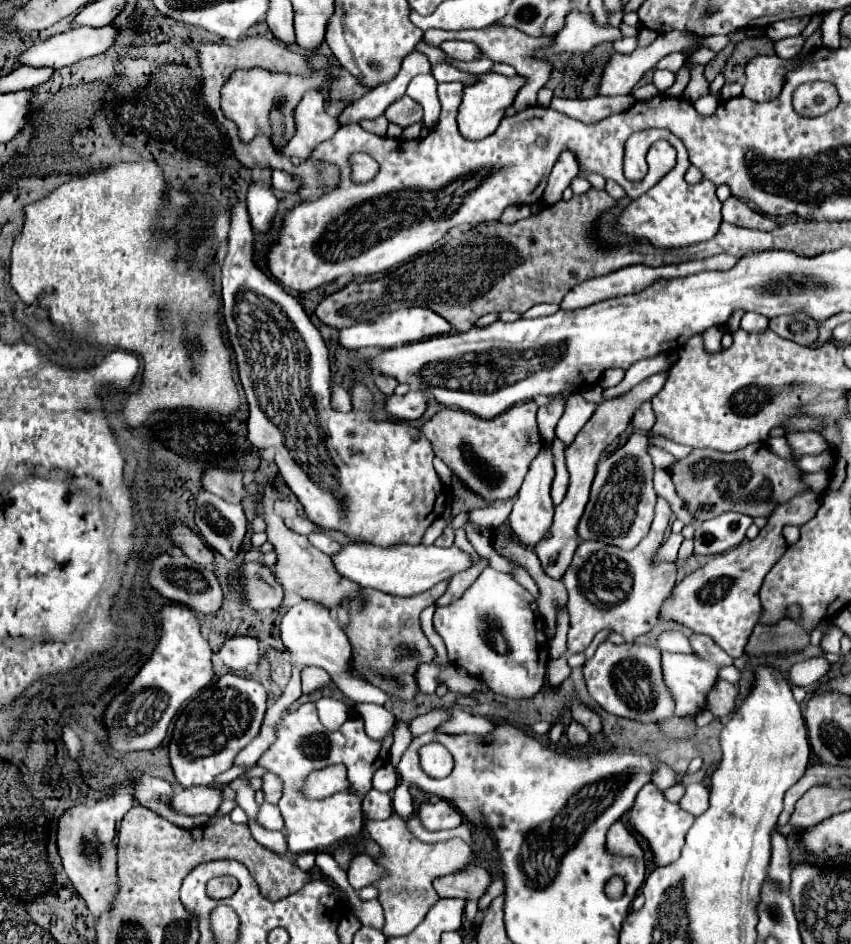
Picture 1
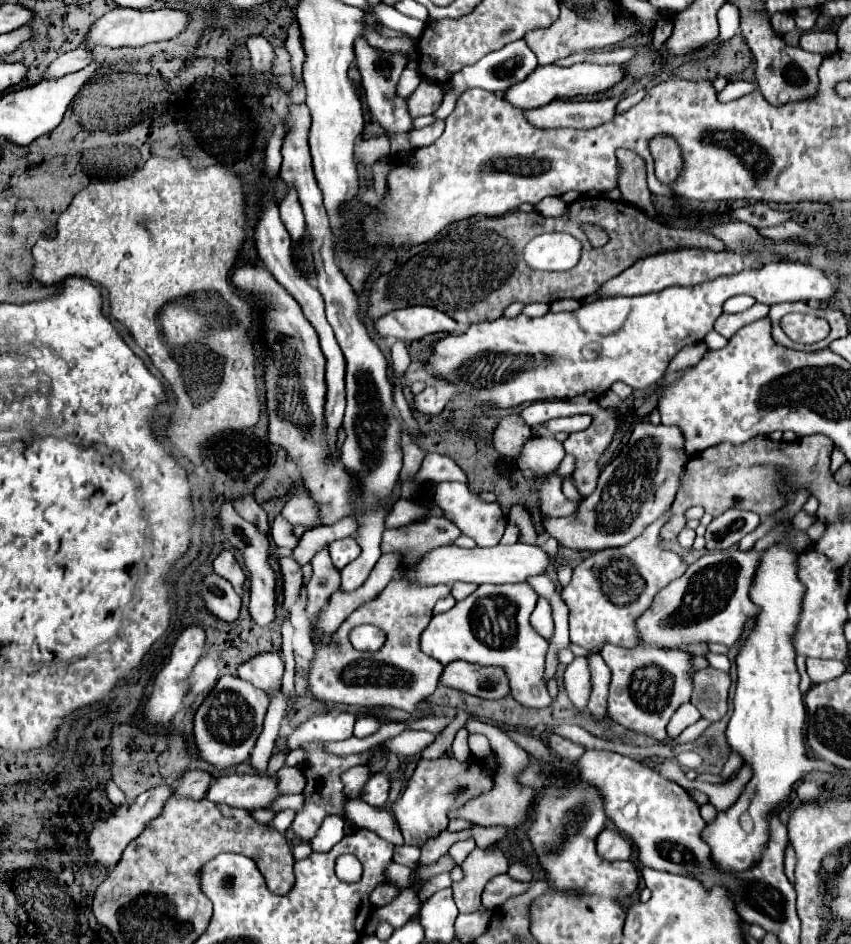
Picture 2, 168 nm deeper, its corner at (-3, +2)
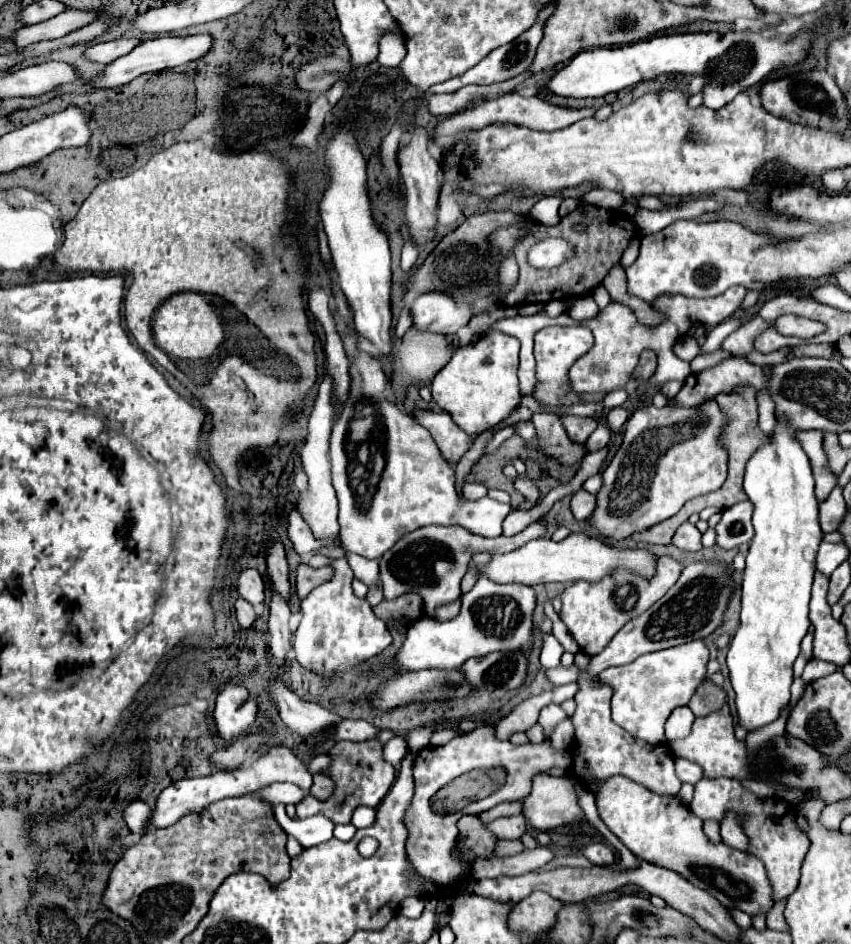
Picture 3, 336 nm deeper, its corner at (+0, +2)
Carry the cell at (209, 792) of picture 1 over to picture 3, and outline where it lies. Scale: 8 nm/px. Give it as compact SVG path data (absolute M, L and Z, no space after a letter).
M272 784L272 786L266 786L262 788L260 792L256 792L258 796L266 798L268 802L272 802L274 806L278 802L284 802L284 804L298 804L302 802L302 798L306 796L306 792L300 788L300 786L294 786L294 784Z

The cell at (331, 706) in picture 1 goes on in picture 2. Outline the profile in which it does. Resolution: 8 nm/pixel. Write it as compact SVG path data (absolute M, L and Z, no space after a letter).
M327 712L309 718L303 722L299 728L293 730L293 734L287 738L286 748L291 751L299 748L301 742L311 742L311 740L347 740L353 736L353 724L355 724L355 714L351 712Z

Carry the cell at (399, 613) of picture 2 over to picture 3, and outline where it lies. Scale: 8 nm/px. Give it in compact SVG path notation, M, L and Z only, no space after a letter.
M402 594L400 598L396 598L392 602L384 600L380 606L374 608L374 614L378 618L382 618L384 622L390 622L390 618L394 618L396 622L406 620L410 624L422 616L422 612L424 612L422 606L424 606L424 602L418 594Z

